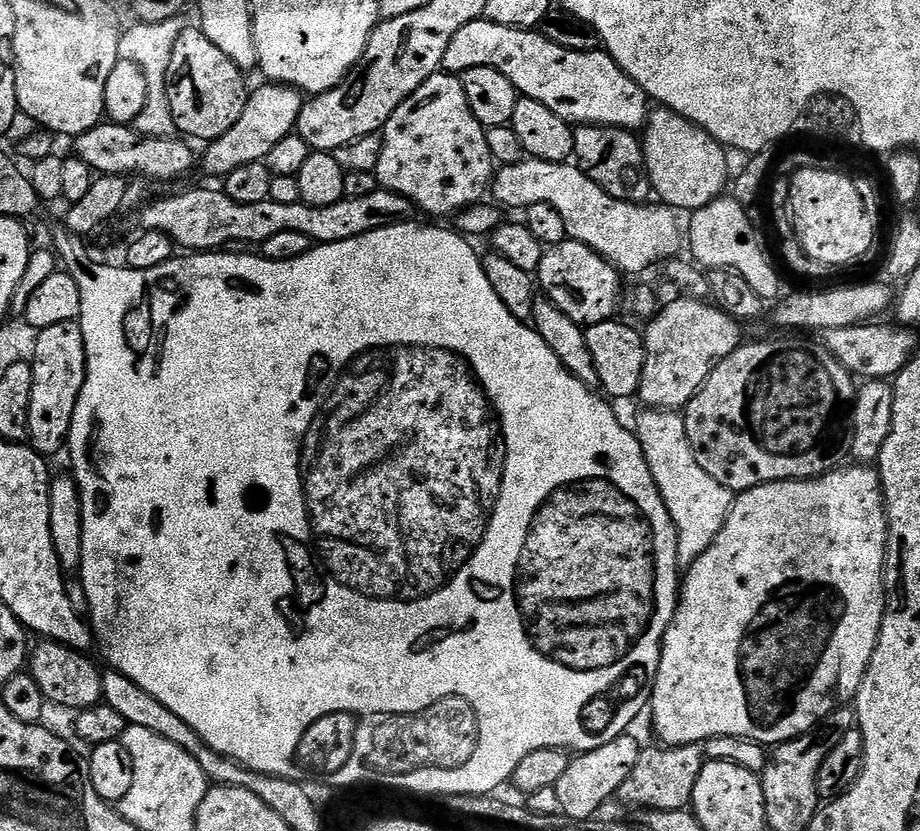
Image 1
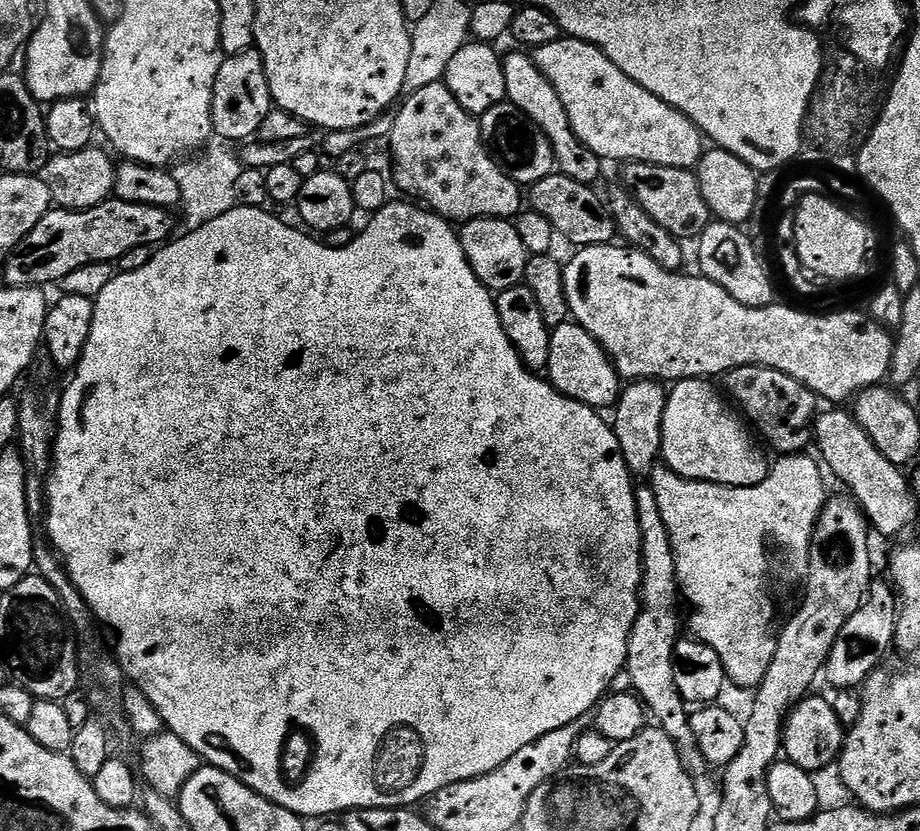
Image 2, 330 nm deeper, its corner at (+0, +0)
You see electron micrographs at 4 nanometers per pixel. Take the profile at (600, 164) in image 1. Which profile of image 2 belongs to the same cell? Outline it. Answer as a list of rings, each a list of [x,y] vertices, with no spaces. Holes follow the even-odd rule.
[[[625,163],[623,187],[632,195],[658,226],[675,236],[681,242],[695,241],[706,230],[713,219],[711,210],[706,206],[706,198],[702,198],[700,183],[695,171],[687,168],[667,168],[657,164]]]

